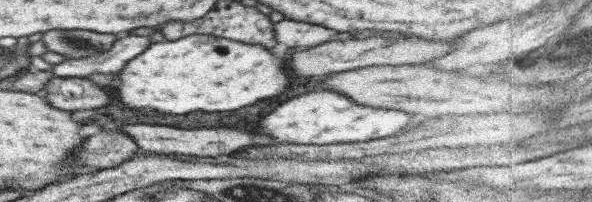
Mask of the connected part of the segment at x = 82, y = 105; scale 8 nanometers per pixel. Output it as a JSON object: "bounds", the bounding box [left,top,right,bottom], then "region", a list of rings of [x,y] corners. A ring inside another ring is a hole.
{"bounds":[43,76,111,111],"region":[[[54,76],[43,85],[45,99],[51,107],[63,111],[97,109],[111,101],[111,95],[87,78]]]}

